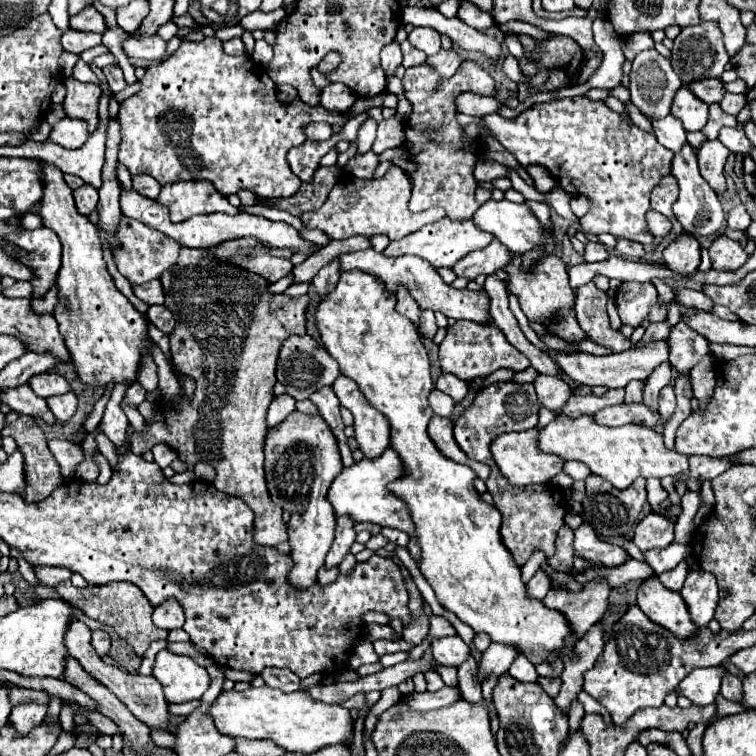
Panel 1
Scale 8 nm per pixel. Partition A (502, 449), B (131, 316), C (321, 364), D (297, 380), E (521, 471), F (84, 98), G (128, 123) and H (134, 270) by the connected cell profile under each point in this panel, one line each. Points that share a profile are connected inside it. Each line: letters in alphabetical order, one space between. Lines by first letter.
A E
B
C D
F
G
H

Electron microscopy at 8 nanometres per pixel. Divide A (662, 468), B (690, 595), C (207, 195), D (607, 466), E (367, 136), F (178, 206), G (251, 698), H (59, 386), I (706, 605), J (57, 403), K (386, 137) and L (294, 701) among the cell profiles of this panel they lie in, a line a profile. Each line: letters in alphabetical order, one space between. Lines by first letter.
A D
B I
C F
E
G L
H
J
K

